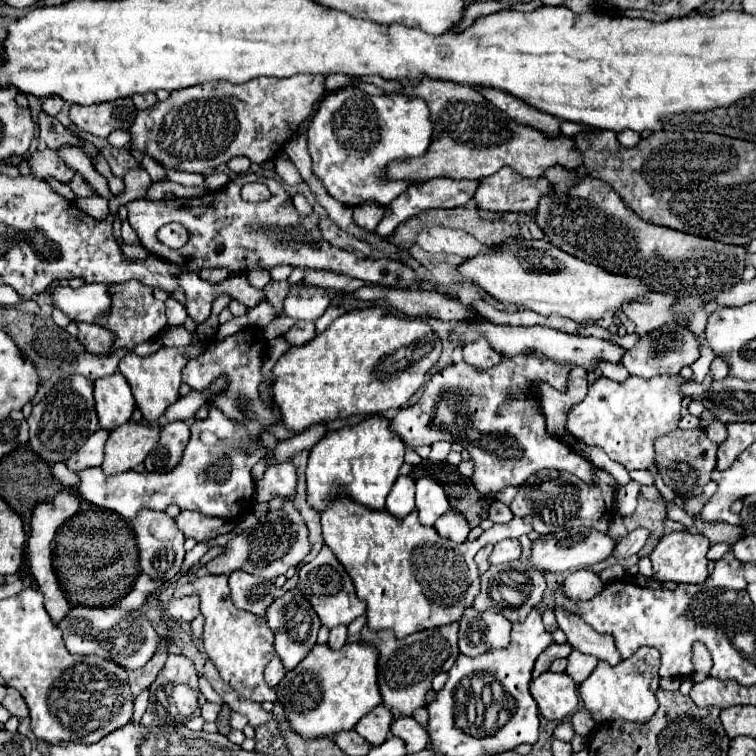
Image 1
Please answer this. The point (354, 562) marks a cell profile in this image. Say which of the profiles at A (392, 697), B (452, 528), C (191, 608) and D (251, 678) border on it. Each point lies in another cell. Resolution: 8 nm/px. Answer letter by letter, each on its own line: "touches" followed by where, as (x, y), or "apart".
A: touches (409, 634)
B: touches (448, 539)
C: apart
D: apart

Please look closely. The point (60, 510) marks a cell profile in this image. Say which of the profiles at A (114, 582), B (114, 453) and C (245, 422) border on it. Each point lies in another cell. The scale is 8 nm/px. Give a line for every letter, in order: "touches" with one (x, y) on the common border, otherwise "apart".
A: touches (52, 556)
B: apart
C: touches (77, 494)

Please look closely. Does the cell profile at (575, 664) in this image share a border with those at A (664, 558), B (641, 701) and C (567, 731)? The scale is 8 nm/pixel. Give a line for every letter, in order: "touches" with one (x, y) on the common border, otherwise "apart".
A: apart
B: touches (590, 673)
C: apart

